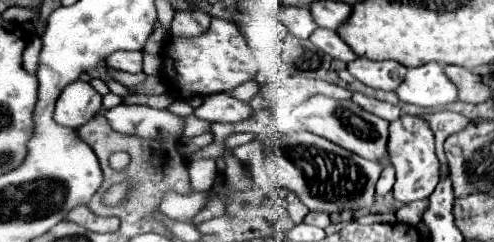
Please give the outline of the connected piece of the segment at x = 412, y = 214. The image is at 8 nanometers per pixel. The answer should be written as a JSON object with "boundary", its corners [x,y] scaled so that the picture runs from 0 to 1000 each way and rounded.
{"boundary":[[[864,818],[852,826],[852,835],[832,835],[832,843],[820,843],[800,893],[808,917],[820,917],[820,926],[848,926],[848,893],[856,893],[856,860],[864,860]]]}

